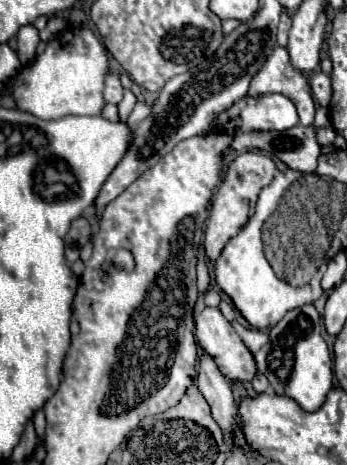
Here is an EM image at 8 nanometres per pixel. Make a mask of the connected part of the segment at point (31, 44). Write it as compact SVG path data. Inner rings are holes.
M23 26L17 34L17 56L21 60L21 64L31 64L35 60L35 50L39 44L39 32L35 26Z

